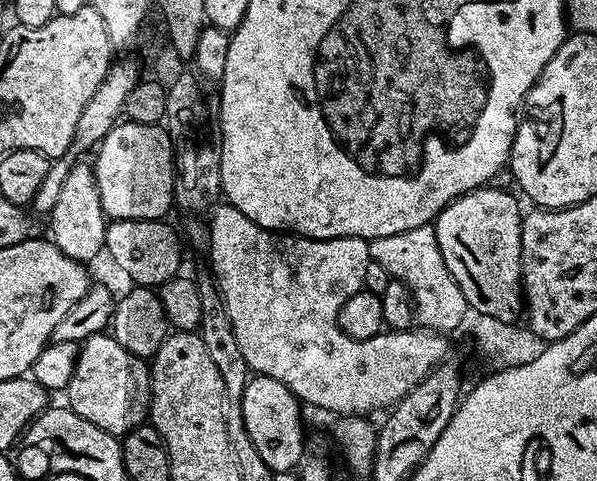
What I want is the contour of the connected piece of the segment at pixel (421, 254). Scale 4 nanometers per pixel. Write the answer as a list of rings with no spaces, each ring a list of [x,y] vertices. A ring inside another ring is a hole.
[[[433,225],[376,238],[369,241],[369,245],[370,259],[380,262],[391,278],[400,281],[409,292],[414,319],[423,329],[450,334],[454,327],[461,325],[468,305],[460,286],[456,286],[456,278],[452,278],[448,266],[444,266],[444,254],[440,254],[440,242],[436,242]]]

